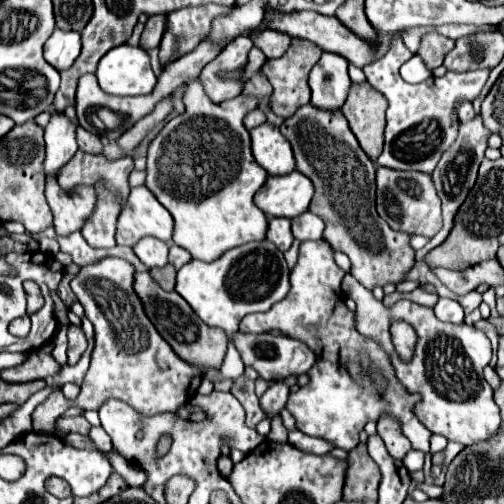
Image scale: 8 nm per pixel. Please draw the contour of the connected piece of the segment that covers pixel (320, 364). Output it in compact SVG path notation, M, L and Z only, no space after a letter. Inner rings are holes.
M326 240L302 242L298 264L290 274L290 292L286 294L286 298L274 304L274 308L264 314L246 316L240 324L240 332L260 334L270 330L282 330L286 336L306 342L318 356L314 368L308 372L310 384L290 394L286 404L286 408L296 418L296 428L304 434L318 436L334 444L336 448L350 452L358 444L358 434L364 430L366 422L378 420L382 412L388 412L402 422L402 432L408 436L414 450L430 452L432 432L412 414L412 404L418 402L418 396L408 394L402 384L398 384L392 364L388 362L388 356L382 352L382 348L378 348L378 344L366 340L364 336L358 336L354 328L354 312L344 306L344 296L340 288L342 278L344 270L336 266L334 250ZM362 348L370 352L374 364L378 364L378 368L382 368L382 372L386 372L386 378L390 380L390 388L384 394L376 394L368 380L364 388L360 388L348 374L348 362L360 362L358 352Z

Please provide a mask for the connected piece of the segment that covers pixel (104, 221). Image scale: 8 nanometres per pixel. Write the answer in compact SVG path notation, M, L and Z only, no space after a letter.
M96 188L96 192L98 192L98 208L94 210L94 216L90 216L90 220L84 224L82 236L90 246L112 248L116 246L114 232L116 232L116 220L122 208L118 200L114 200L114 196L106 196L102 188Z

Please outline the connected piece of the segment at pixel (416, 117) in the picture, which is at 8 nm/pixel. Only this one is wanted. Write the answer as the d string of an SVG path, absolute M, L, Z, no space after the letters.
M394 40L392 50L374 64L368 64L364 68L366 80L382 92L388 100L388 110L386 110L386 142L384 142L384 152L378 156L376 164L386 166L392 170L418 170L430 174L442 152L450 148L454 142L454 136L458 134L458 116L456 116L456 106L462 100L474 100L482 86L488 80L490 70L474 70L474 72L454 73L454 76L431 76L427 81L418 84L409 84L403 81L399 70L402 64L410 58L412 54L404 46L404 42Z

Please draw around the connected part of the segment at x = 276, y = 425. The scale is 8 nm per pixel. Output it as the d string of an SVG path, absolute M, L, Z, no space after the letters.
M274 416L274 418L272 418L272 430L270 430L268 438L270 438L272 442L288 442L286 436L288 436L288 430L284 428L280 416Z

